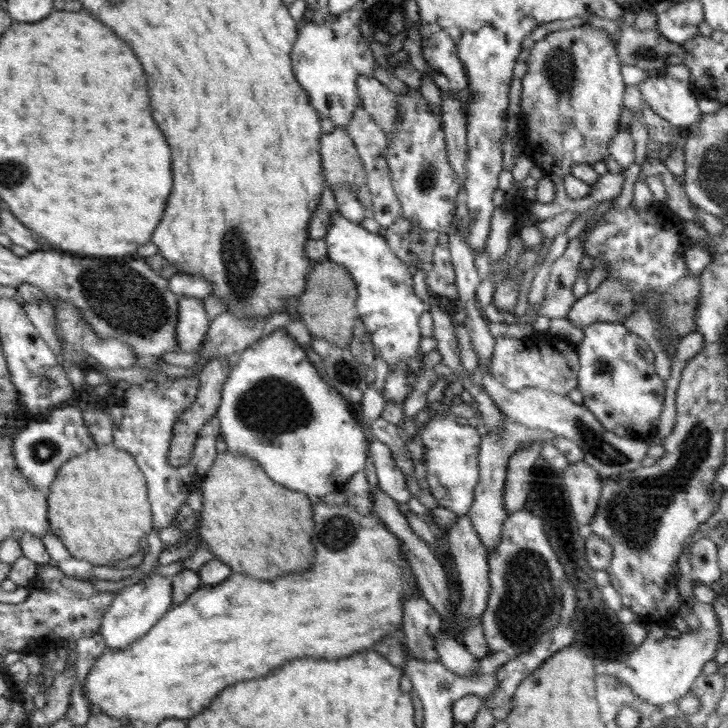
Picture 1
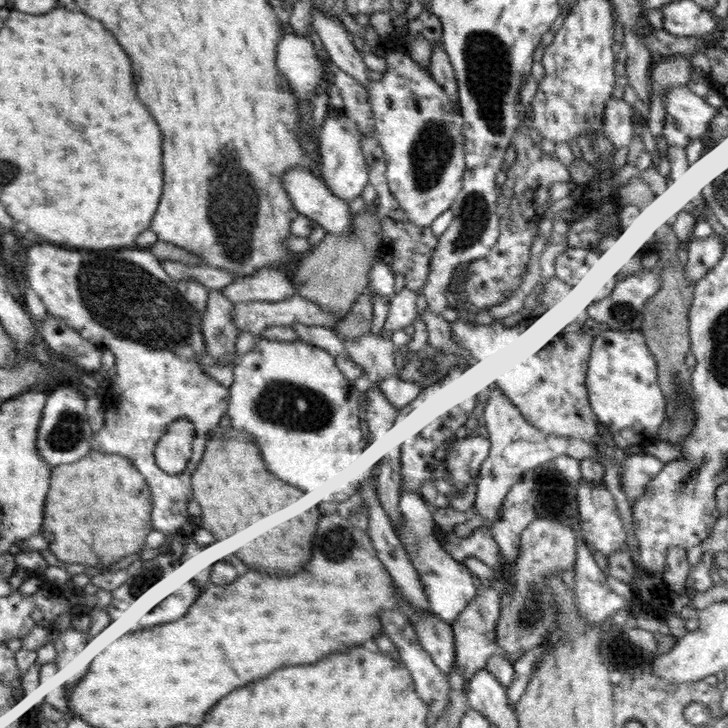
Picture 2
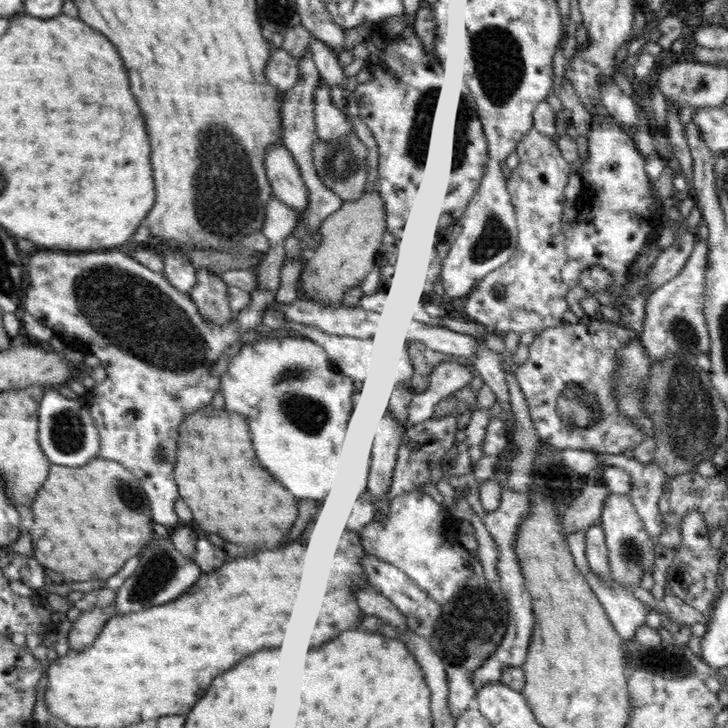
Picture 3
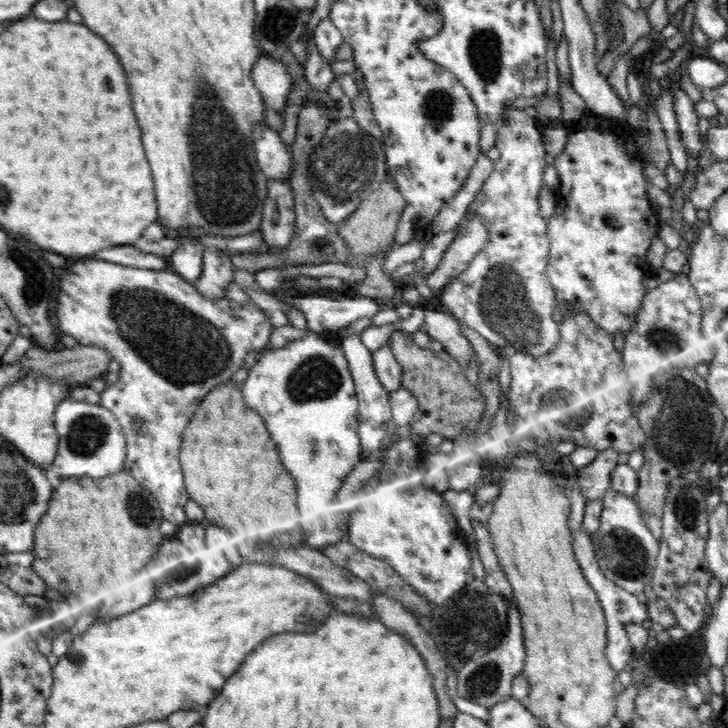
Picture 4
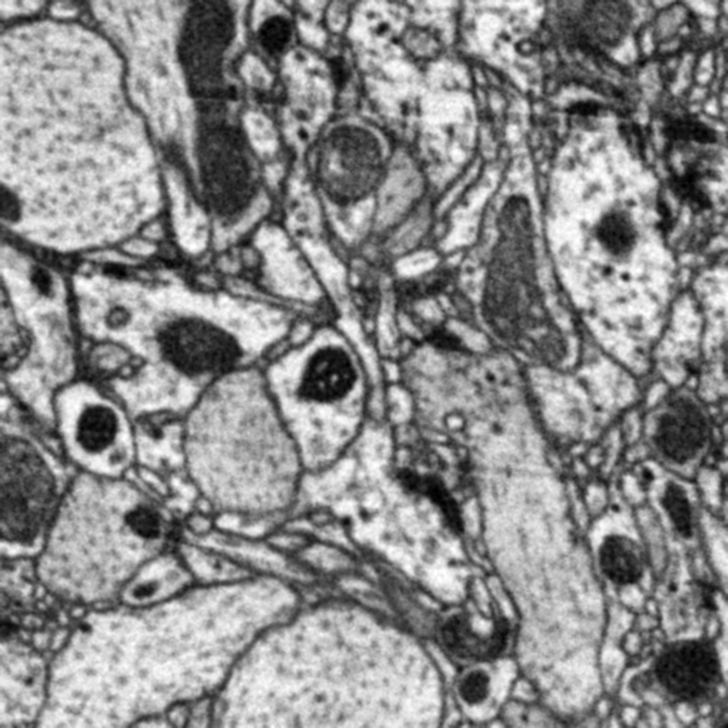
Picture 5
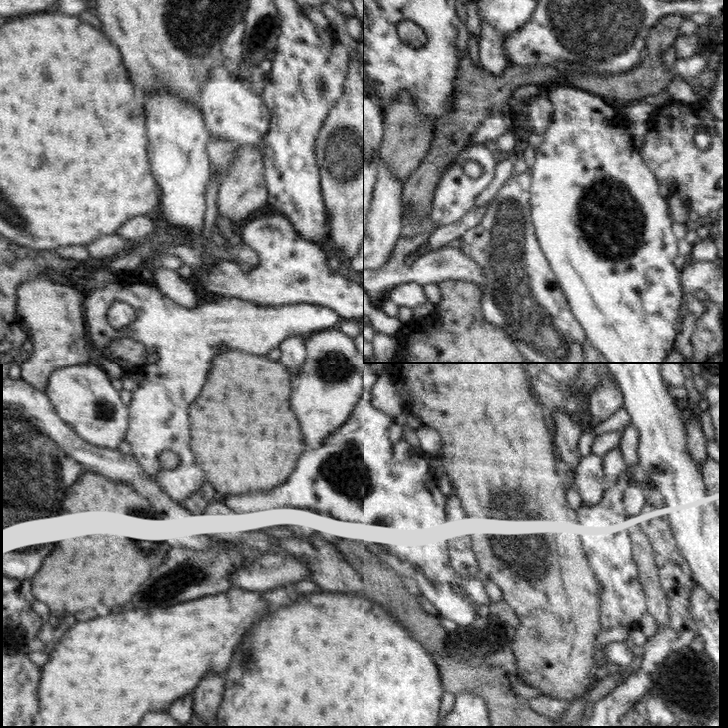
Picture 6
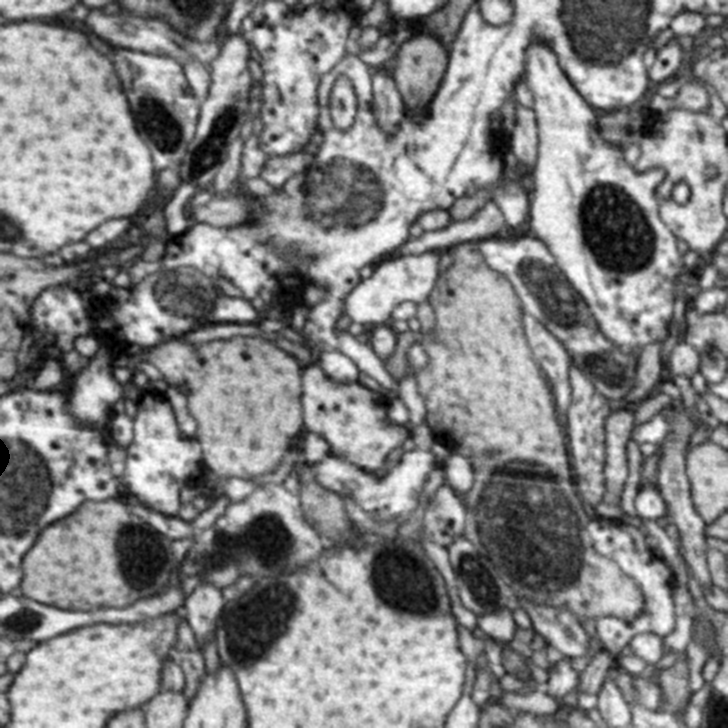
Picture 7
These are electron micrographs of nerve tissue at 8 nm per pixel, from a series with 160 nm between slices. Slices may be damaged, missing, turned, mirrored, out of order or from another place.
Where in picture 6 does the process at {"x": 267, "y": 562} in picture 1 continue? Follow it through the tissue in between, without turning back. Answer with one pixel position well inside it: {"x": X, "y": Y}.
{"x": 249, "y": 395}

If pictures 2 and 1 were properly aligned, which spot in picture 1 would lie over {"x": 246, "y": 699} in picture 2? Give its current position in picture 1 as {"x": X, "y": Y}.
{"x": 238, "y": 689}

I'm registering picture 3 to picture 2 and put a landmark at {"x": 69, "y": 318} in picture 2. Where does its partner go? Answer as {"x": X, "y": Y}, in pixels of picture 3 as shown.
{"x": 55, "y": 319}

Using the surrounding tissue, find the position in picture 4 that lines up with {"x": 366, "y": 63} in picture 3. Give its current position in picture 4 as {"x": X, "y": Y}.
{"x": 371, "y": 67}

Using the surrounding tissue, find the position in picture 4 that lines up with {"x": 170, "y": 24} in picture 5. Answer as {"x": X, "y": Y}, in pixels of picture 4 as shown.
{"x": 166, "y": 26}

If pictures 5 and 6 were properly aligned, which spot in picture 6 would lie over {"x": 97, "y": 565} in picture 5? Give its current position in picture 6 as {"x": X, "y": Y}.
{"x": 100, "y": 572}

